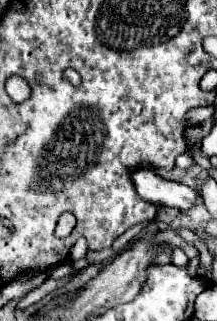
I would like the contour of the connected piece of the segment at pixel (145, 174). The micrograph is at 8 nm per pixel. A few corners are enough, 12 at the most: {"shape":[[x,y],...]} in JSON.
{"shape":[[151,169],[133,173],[137,193],[155,205],[181,211],[199,193],[159,177]]}

